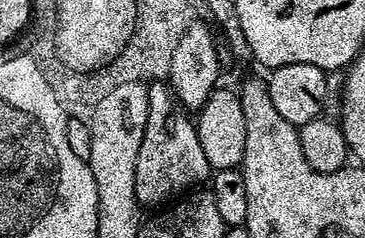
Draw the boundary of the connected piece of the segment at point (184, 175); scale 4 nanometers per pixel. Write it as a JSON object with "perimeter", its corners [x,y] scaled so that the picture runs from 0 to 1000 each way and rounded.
{"perimeter":[[[427,332],[403,374],[405,508],[373,676],[373,828],[386,866],[422,878],[532,786],[521,777],[562,765],[578,702],[551,630],[534,513],[485,441],[466,366]]]}

